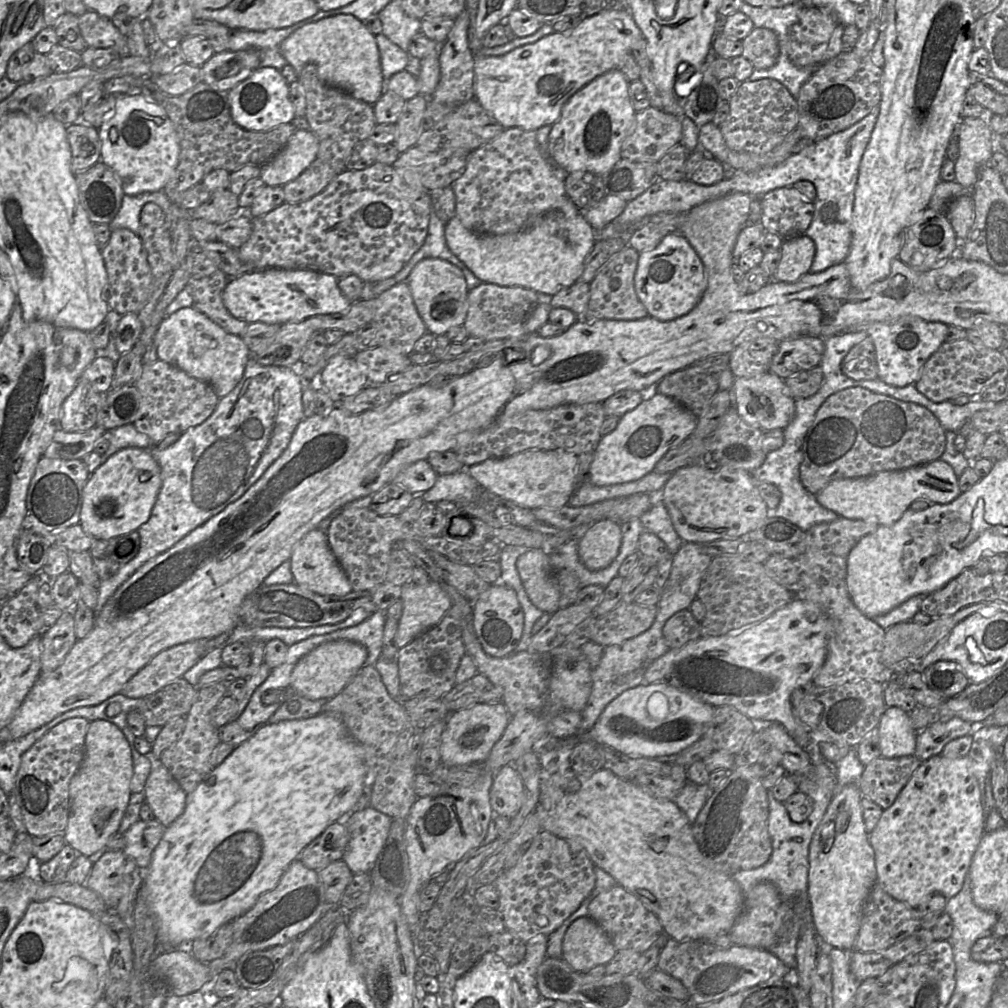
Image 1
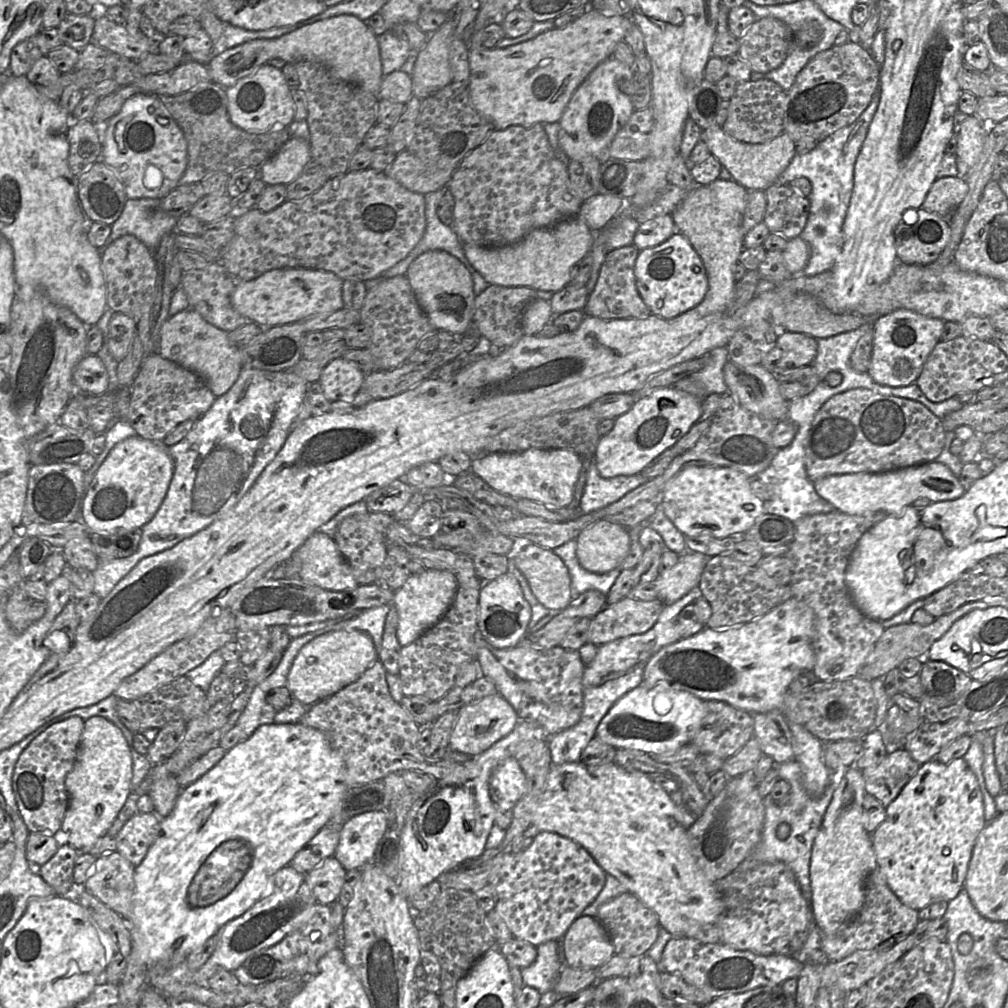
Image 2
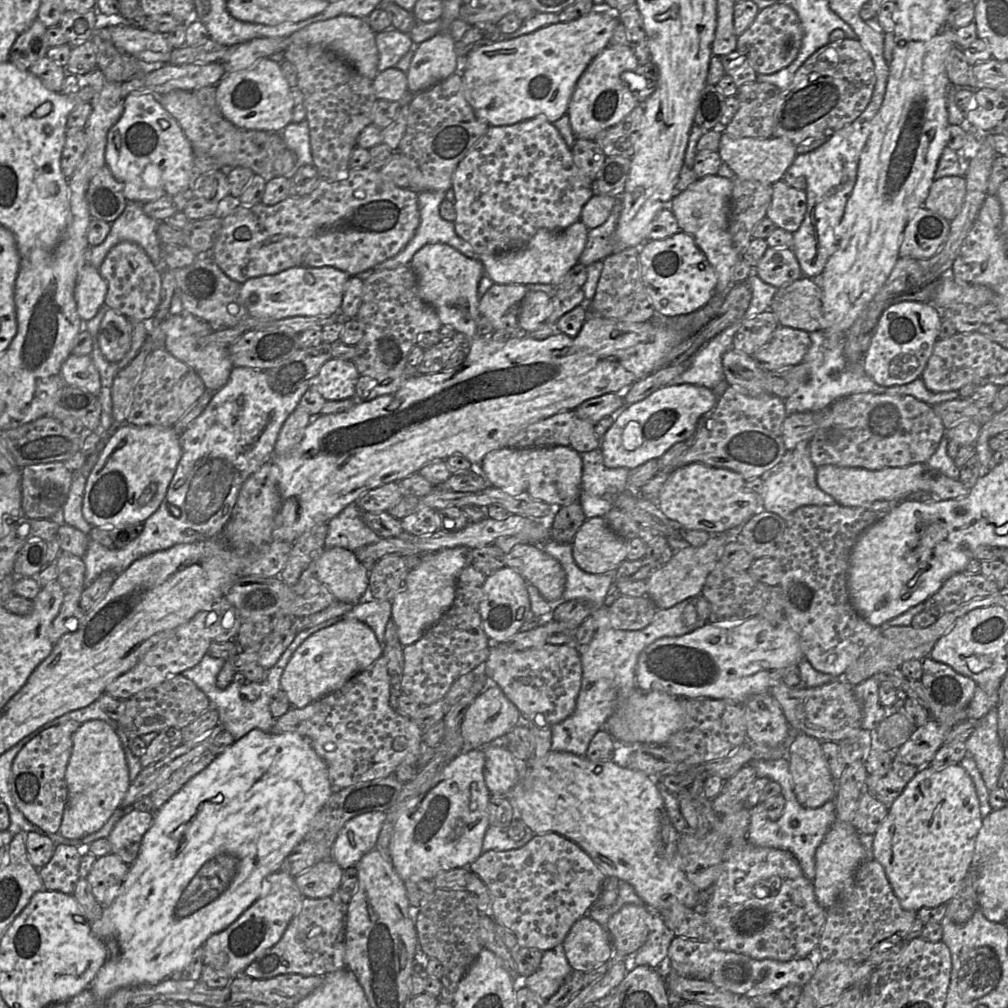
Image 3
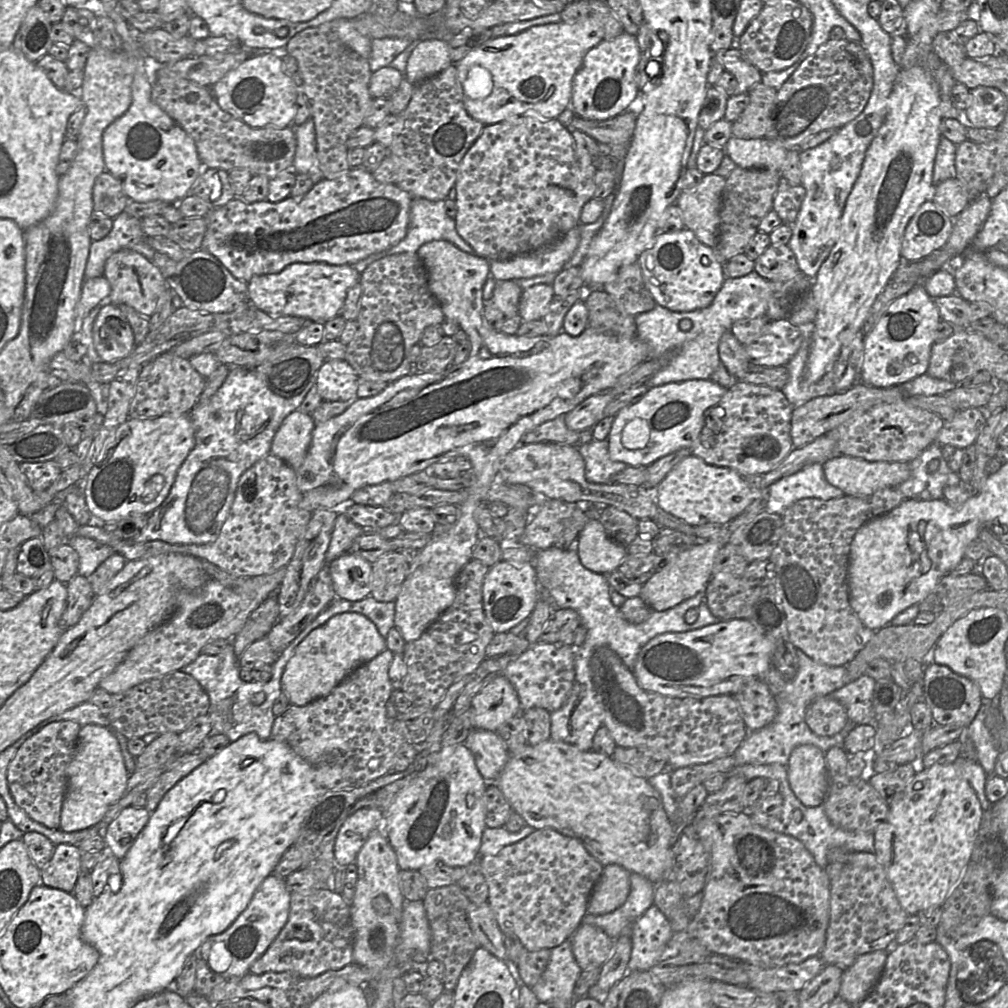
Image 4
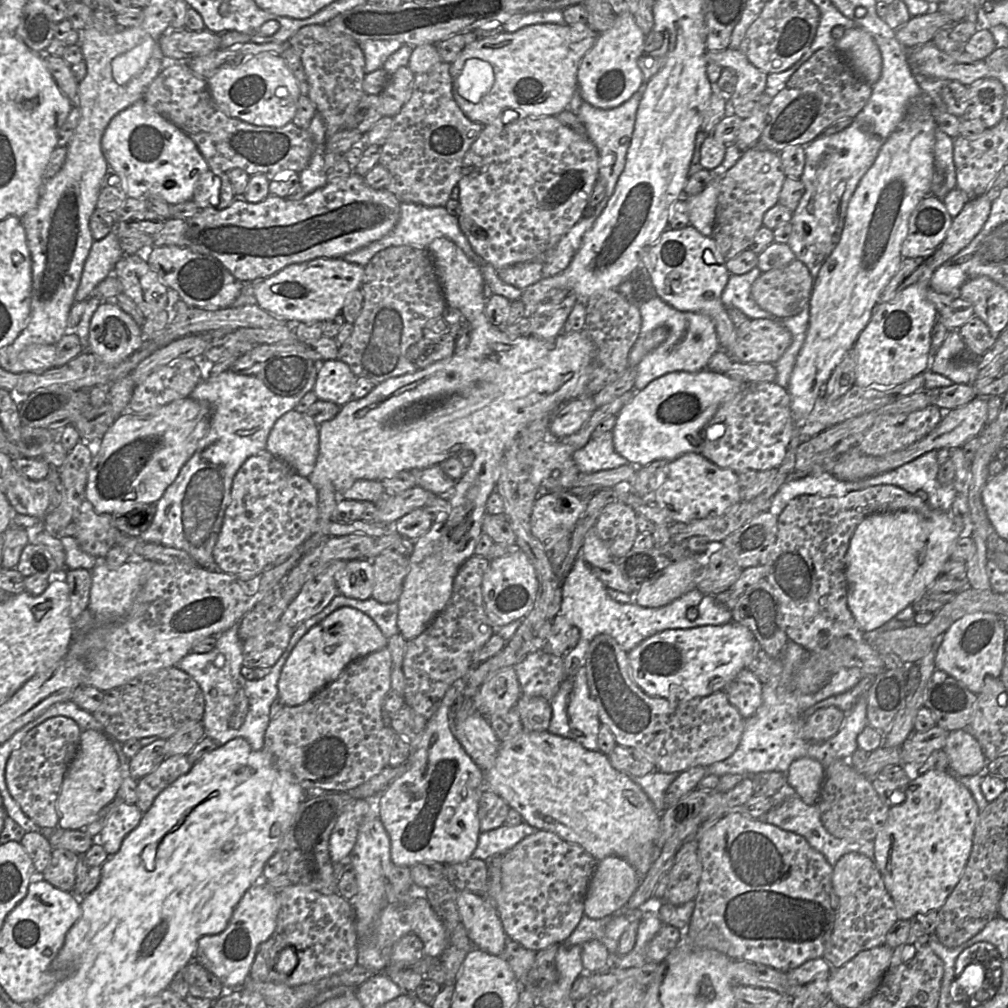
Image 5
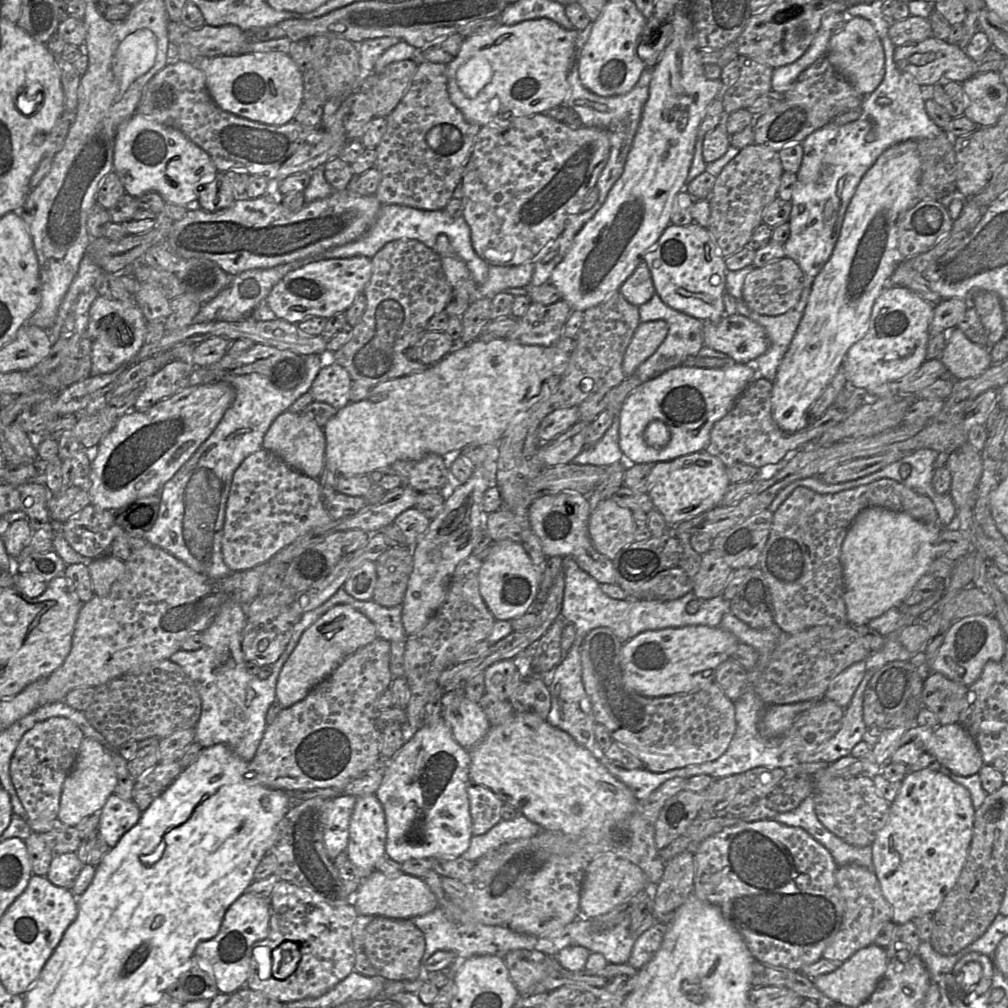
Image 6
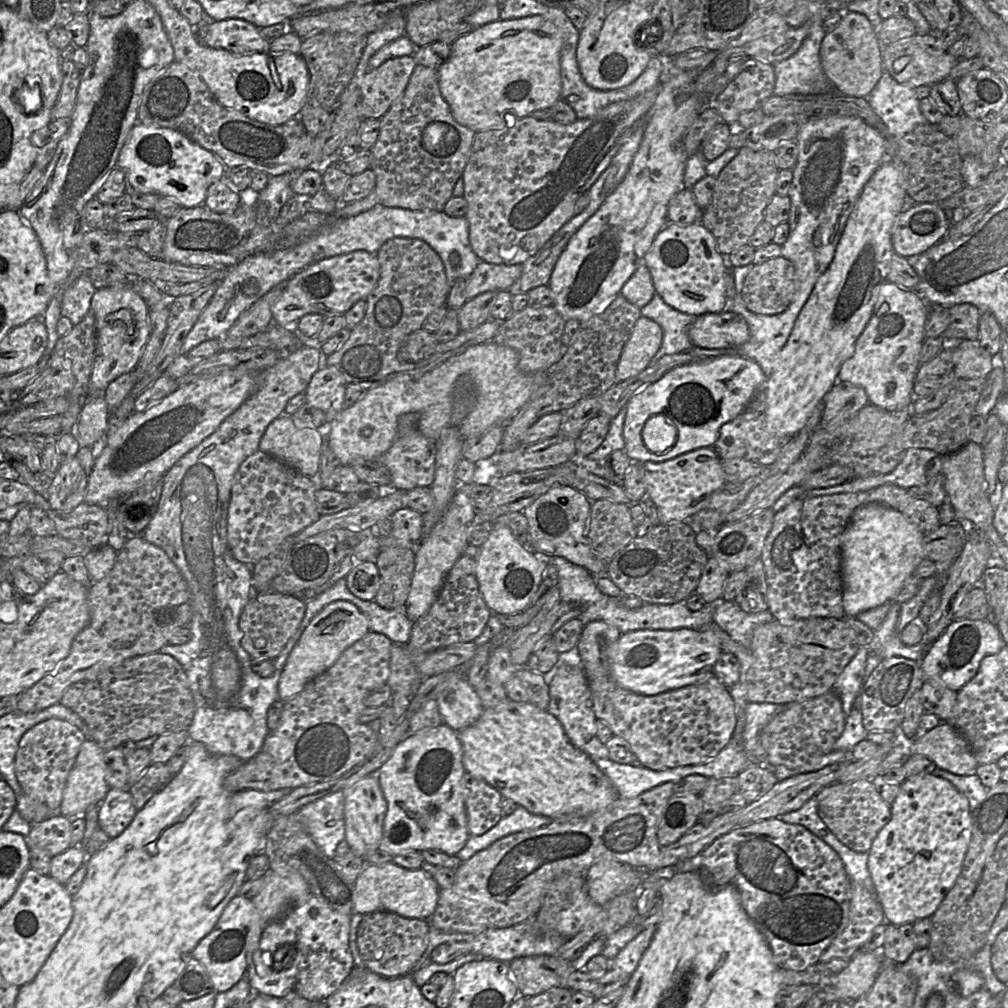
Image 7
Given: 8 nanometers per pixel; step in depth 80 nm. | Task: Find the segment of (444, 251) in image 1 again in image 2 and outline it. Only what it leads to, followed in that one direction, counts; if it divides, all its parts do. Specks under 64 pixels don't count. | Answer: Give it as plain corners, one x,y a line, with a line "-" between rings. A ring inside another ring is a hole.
442,188
440,190
436,190
433,192
429,192
425,194
425,215
426,215
426,229
425,233
421,239
421,241
417,244
417,246
407,255
406,258
398,262
396,265
394,265
392,268
388,269
387,271
384,271
379,276
365,281
365,286
367,290
369,288
372,288
379,284
380,282
392,278
394,276
398,275
405,275
407,273
407,270
410,266
410,264
421,254
430,251
430,250
443,250
451,255
458,258
469,270
471,273
472,279
473,279
473,290
475,295
479,295
482,291
484,291
488,286
489,283
486,282
486,280
483,278
483,276
470,264
468,261
464,249
463,249
463,242
459,239
456,232
452,228
451,225
445,225
438,217
437,215
437,206
441,199
444,196
444,190
447,188

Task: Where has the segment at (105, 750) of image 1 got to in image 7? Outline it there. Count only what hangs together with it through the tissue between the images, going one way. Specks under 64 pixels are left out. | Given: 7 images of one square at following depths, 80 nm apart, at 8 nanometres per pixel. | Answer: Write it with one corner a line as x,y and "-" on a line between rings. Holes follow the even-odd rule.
86,738
71,769
58,813
76,818
91,805
99,805
108,793
104,752
95,741

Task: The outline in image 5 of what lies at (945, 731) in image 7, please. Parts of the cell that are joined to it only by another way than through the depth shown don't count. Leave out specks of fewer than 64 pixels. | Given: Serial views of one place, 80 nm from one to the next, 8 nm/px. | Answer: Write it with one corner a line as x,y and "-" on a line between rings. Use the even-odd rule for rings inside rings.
969,729
950,731
942,750
948,756
952,774
969,776
986,772
988,761

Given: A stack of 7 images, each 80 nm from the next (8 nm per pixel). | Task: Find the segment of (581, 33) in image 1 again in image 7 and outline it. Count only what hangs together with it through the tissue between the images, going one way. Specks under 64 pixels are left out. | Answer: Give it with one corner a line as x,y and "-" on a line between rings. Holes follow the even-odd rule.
531,15
523,18
501,20
478,26
468,34
461,36
451,44
451,53
449,58
438,68
439,87
442,96
448,103
454,119
461,125
464,125
474,132
489,128
504,128
506,121
511,119
510,113
516,118
528,117
536,110
551,108
552,105
560,99
562,81
560,69
560,54
562,49
562,37
559,29
548,19
541,15

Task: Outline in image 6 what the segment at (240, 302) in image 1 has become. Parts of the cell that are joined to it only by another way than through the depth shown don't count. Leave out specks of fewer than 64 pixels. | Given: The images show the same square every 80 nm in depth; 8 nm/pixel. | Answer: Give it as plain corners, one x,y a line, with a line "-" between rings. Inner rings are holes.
354,256
354,257
350,257
350,258
314,259
314,260
311,260
311,261
305,263
301,267
289,272
288,274
286,274
272,288
271,292
269,293
267,298
265,299
265,303
270,308
270,310
272,311
274,317
276,319
282,319
282,320
285,320
285,321
292,323
292,324
297,324
297,323
301,322
302,320
304,320
310,316
318,316
318,317
328,319
328,318
330,318
330,317
332,317
338,313
344,313
352,305
355,298
359,294
363,293
365,287
367,286
367,284
371,278
371,275
372,275
372,260
371,260
371,258
368,258
366,256

